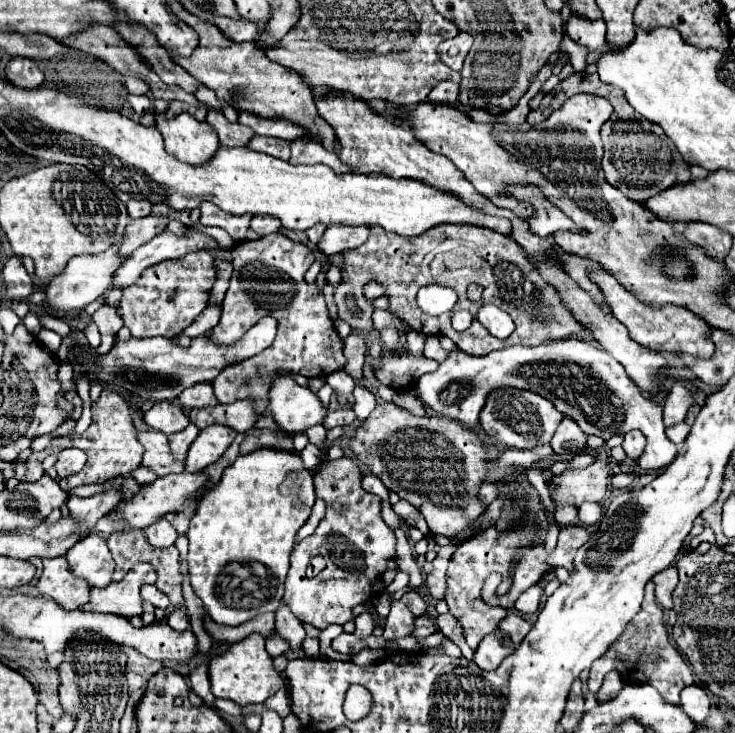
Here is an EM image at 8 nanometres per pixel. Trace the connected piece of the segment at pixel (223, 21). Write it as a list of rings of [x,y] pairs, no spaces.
[[[215,18],[213,24],[217,28],[221,28],[223,36],[233,40],[233,42],[245,42],[245,40],[253,40],[253,34],[257,34],[257,24],[249,22],[249,20],[241,20],[241,22],[229,22],[229,18]]]

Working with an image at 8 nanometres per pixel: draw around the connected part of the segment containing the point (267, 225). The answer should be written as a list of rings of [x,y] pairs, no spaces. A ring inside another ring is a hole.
[[[257,214],[257,216],[253,216],[253,220],[251,220],[251,228],[253,228],[257,234],[261,234],[261,236],[271,234],[271,232],[277,232],[279,226],[281,226],[281,222],[277,222],[275,216],[267,216],[267,214]]]

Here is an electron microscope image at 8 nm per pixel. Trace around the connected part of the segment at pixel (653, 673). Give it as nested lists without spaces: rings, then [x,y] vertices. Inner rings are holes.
[[[649,582],[641,610],[637,612],[633,622],[629,622],[625,634],[621,634],[615,640],[615,646],[609,646],[605,656],[601,656],[597,662],[593,662],[589,682],[587,682],[591,692],[599,692],[605,674],[611,670],[617,670],[617,672],[621,672],[621,678],[625,684],[649,684],[649,686],[657,688],[659,694],[667,702],[679,704],[681,690],[695,682],[691,666],[681,658],[681,654],[669,642],[667,628],[663,626],[663,610],[655,602],[653,590],[655,590],[655,586],[653,586],[653,582]]]

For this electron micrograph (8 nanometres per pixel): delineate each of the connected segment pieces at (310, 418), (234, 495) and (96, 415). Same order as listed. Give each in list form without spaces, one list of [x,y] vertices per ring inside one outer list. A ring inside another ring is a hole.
[[[281,376],[269,392],[269,408],[281,430],[289,434],[305,432],[315,424],[323,424],[327,408],[311,388],[299,386],[293,378]]]
[[[255,450],[253,454],[239,456],[235,464],[225,470],[221,482],[213,486],[213,490],[209,490],[199,502],[187,532],[191,588],[201,598],[213,622],[239,626],[261,612],[275,612],[279,608],[283,582],[289,570],[289,554],[299,528],[311,514],[313,504],[313,478],[311,472],[303,468],[299,454]],[[231,562],[263,562],[275,580],[255,580],[255,584],[251,584],[255,588],[239,590],[239,596],[231,598],[227,588],[219,582],[223,568]]]
[[[105,388],[101,392],[101,396],[97,398],[97,402],[93,402],[93,406],[91,406],[91,410],[93,410],[93,422],[89,426],[91,430],[87,430],[81,436],[71,434],[71,436],[65,436],[65,438],[55,438],[55,440],[51,440],[51,444],[43,452],[31,454],[29,460],[27,460],[27,480],[41,478],[41,474],[43,474],[41,462],[43,462],[43,458],[47,454],[57,454],[57,452],[61,452],[65,448],[71,448],[71,446],[77,446],[77,448],[85,450],[87,464],[85,464],[85,468],[81,472],[77,472],[73,476],[67,476],[67,478],[63,478],[59,482],[59,486],[65,492],[69,492],[75,486],[83,486],[83,484],[103,484],[103,482],[107,482],[107,480],[111,480],[115,476],[129,476],[131,470],[135,470],[137,466],[141,466],[141,458],[143,458],[143,452],[145,450],[139,444],[139,440],[137,440],[137,430],[133,426],[131,412],[127,408],[129,408],[127,402],[117,392],[113,392],[111,388]]]

